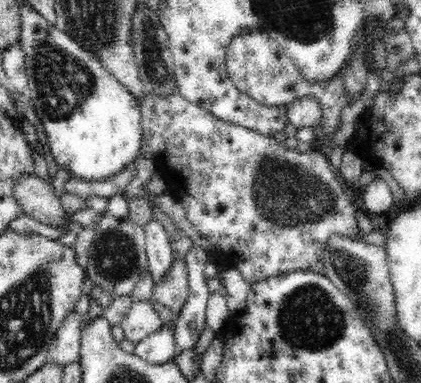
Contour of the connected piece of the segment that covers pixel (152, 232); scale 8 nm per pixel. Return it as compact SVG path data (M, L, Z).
M155 219L149 220L144 226L146 234L146 259L148 260L148 270L153 283L157 285L169 272L173 264L173 251L169 237L161 223Z

